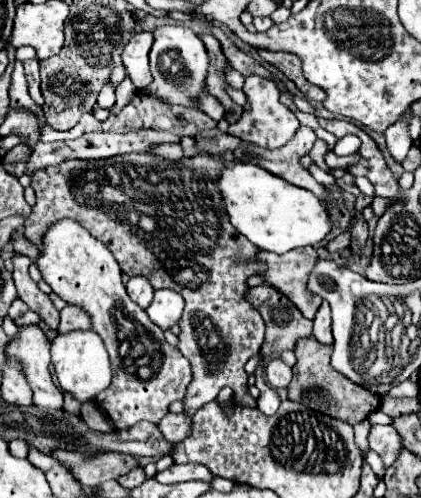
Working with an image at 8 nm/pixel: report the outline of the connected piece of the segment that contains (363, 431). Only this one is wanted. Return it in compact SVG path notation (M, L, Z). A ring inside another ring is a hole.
M366 419L353 426L355 443L362 453L363 460L365 460L366 453L369 449L368 434L370 431L370 423Z

